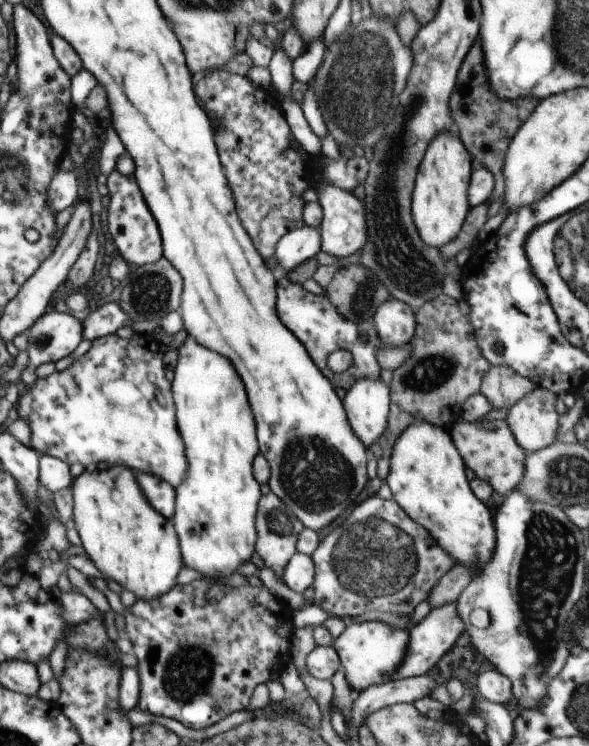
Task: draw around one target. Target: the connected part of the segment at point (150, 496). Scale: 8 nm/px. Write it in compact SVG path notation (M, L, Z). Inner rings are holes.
M138 474L138 478L140 478L140 490L147 496L148 503L158 514L162 514L164 518L170 518L171 520L176 505L174 488L166 480L158 478L158 476Z

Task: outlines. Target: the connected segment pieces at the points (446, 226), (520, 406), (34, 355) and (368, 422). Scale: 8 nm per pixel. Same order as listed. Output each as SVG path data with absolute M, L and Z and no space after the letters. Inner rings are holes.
M456 131L438 134L430 142L420 162L411 199L412 220L426 246L440 249L460 234L471 209L468 203L468 190L473 172L472 161L473 158L464 148Z
M536 387L509 409L506 424L524 451L532 453L556 443L556 400L556 394Z
M65 312L45 313L26 334L28 365L22 374L34 372L40 364L55 364L72 354L83 341L82 324Z
M358 378L342 400L354 434L367 448L386 430L390 413L390 388L381 378Z

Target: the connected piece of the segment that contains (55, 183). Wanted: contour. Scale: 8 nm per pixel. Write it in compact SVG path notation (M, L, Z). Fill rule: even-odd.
M57 170L49 190L49 203L56 213L66 210L81 200L78 174L70 170Z

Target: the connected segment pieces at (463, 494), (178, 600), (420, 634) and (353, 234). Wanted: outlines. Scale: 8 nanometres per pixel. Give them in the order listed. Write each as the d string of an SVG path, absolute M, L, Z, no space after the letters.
M424 421L408 426L396 440L389 458L386 485L406 516L428 530L428 534L436 540L436 546L442 552L448 552L452 560L468 564L473 569L487 565L496 552L496 526L487 505L476 498L470 489L464 460L449 436L449 427L442 428Z
M206 579L193 580L189 584L177 584L169 593L164 597L153 601L152 603L143 602L138 599L133 606L126 608L123 620L124 634L132 642L134 647L133 654L138 659L137 672L140 678L140 695L138 698L138 707L142 708L144 712L150 712L154 716L167 717L177 722L180 722L183 726L190 729L204 729L217 724L220 720L223 720L226 716L233 714L237 711L242 711L248 704L250 704L250 698L252 698L252 692L259 685L272 679L272 676L278 675L283 668L291 662L290 654L290 638L284 638L284 634L280 634L280 630L276 630L276 622L280 618L280 622L291 623L292 609L281 601L280 598L276 598L270 594L266 586L238 586L232 588L221 583L216 584L214 581Z
M456 602L442 604L440 608L433 608L430 613L419 622L408 636L408 650L404 656L404 662L396 668L396 672L390 676L390 681L406 679L408 677L418 677L427 674L438 665L440 658L448 653L456 640L465 631L464 624L458 612L456 612Z
M318 178L315 180L317 184L313 189L324 211L324 219L320 226L322 252L341 259L355 254L358 250L362 251L366 244L366 208L362 200L356 198L352 191L327 185Z

